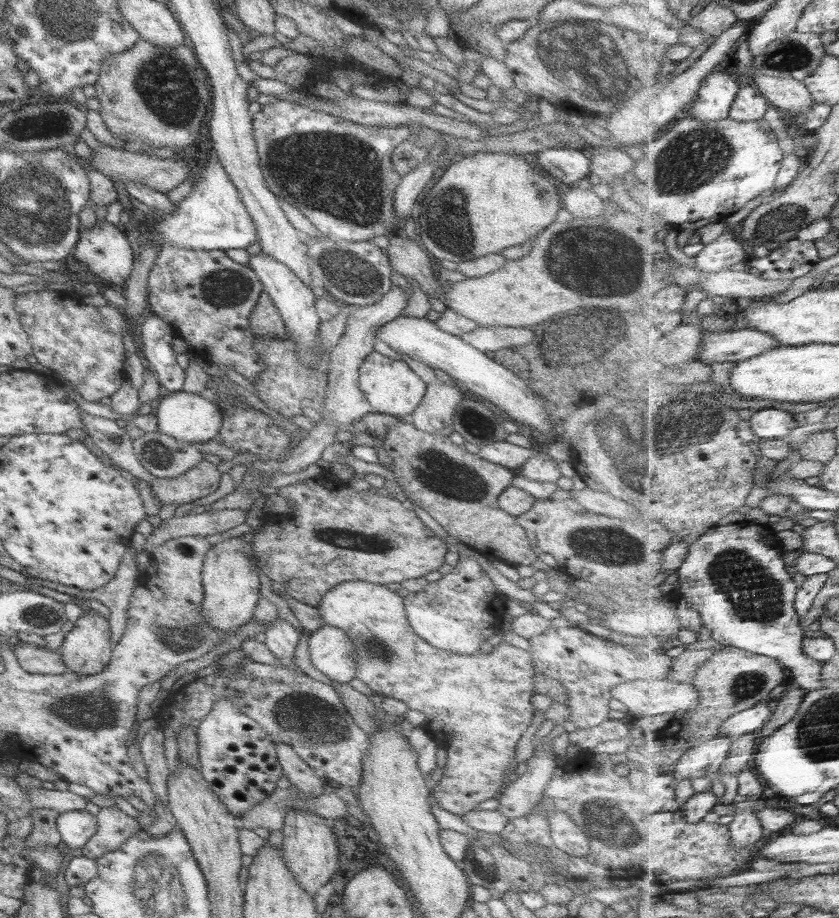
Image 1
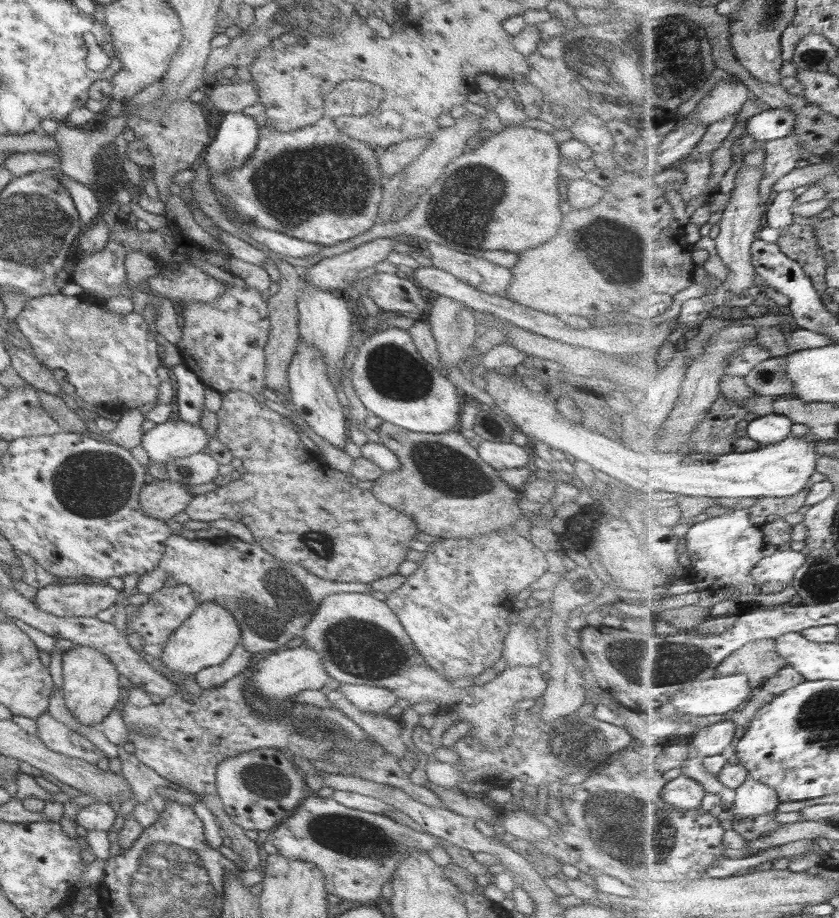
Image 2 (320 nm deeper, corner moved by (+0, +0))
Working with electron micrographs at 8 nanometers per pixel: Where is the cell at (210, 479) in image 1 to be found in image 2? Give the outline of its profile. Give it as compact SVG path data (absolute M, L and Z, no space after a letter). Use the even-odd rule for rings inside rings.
M155 479L141 487L138 505L145 516L155 520L167 520L181 512L191 497L185 484Z

